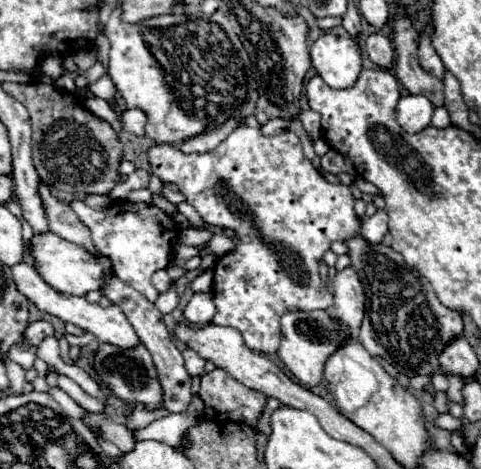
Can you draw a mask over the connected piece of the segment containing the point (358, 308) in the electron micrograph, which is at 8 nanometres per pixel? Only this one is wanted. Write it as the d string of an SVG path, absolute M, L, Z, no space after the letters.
M351 267L337 271L333 279L333 295L335 295L335 315L337 319L345 321L353 333L361 327L365 315L365 295L357 273Z

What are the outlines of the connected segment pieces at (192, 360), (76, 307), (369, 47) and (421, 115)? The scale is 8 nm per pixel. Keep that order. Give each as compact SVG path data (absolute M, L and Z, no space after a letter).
M185 349L183 351L183 359L185 359L185 367L191 375L203 375L205 373L205 359L199 357L193 349Z
M29 263L13 265L11 271L13 271L13 279L15 279L15 283L17 283L17 289L19 289L31 303L35 303L41 311L51 313L51 315L63 319L65 323L73 323L73 325L81 327L83 331L93 333L101 343L117 345L119 349L135 349L135 347L141 343L134 328L117 305L109 305L107 309L103 309L101 305L89 303L85 297L75 297L75 295L67 295L67 293L57 293L55 289L49 289L49 285L45 285L45 281L43 281L41 275L37 273L37 269L33 269L33 265L29 265Z
M373 33L365 39L365 53L369 55L369 59L379 65L379 67L391 67L393 63L393 55L395 55L395 49L389 41L389 37L381 35L381 33Z
M405 95L397 103L397 123L407 133L419 133L431 125L433 105L425 95Z

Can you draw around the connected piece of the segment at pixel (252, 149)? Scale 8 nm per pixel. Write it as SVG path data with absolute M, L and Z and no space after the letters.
M239 123L233 133L229 133L227 139L223 139L213 151L207 151L207 153L191 153L191 155L185 155L183 151L179 151L177 147L173 145L153 145L149 151L147 151L147 157L149 157L149 165L151 165L151 173L155 173L157 177L161 177L165 183L171 181L179 187L179 191L187 197L187 203L191 203L199 215L203 217L203 221L207 225L215 225L215 227L225 227L225 229L235 229L235 243L237 247L233 251L229 251L227 255L219 257L219 261L215 263L213 267L213 273L215 273L215 283L213 283L213 299L215 299L215 307L217 307L217 313L213 317L211 323L215 325L229 325L229 327L235 327L241 331L243 339L245 339L245 345L253 351L259 351L259 353L275 353L277 347L279 347L279 319L281 315L289 313L289 311L315 311L315 309L329 309L333 305L333 295L329 293L327 289L327 265L323 263L323 253L329 249L331 241L345 241L353 235L359 233L359 217L355 215L355 209L353 209L353 195L351 195L351 189L347 185L333 185L329 181L325 181L321 177L321 173L311 165L311 161L303 155L303 149L301 149L301 141L295 133L291 131L283 131L275 137L265 137L259 127L249 127L245 123Z

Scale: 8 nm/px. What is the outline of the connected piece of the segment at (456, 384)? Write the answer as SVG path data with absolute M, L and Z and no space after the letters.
M451 377L449 379L449 401L455 401L459 405L465 405L463 391L461 391L461 381L457 377Z

